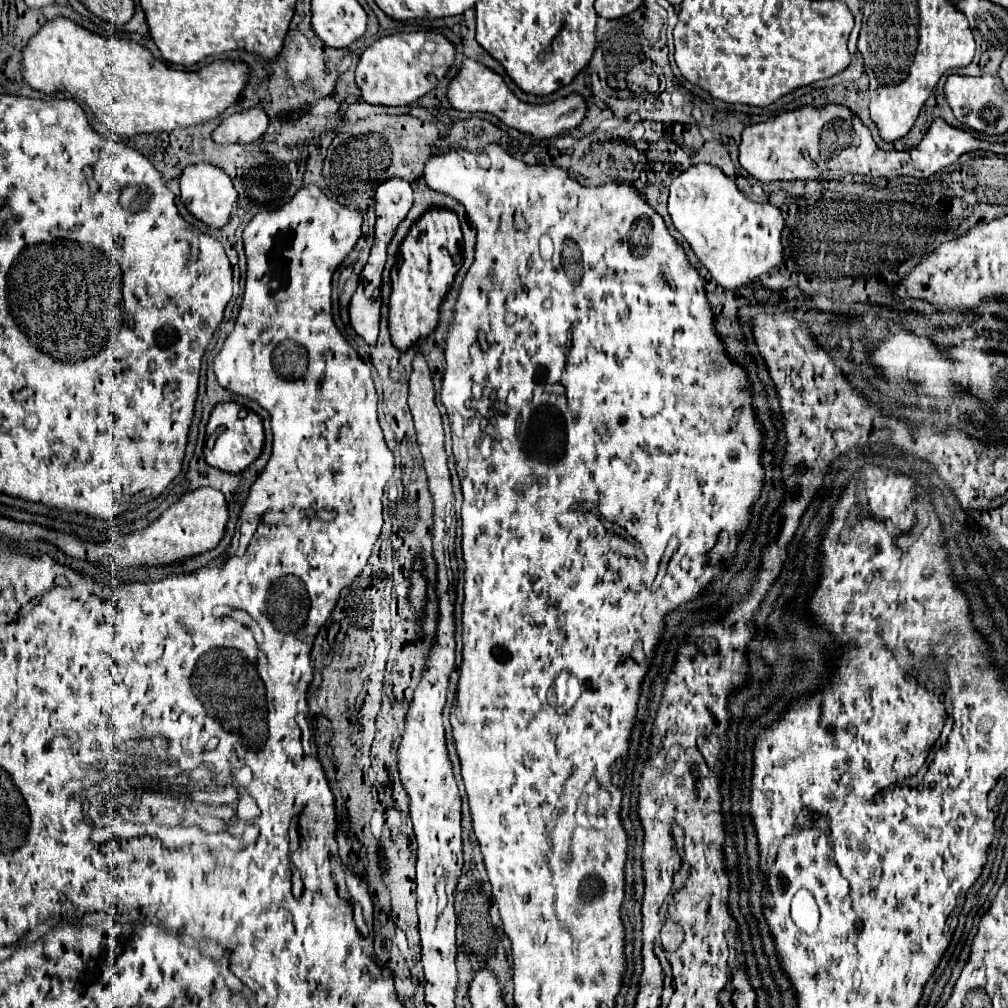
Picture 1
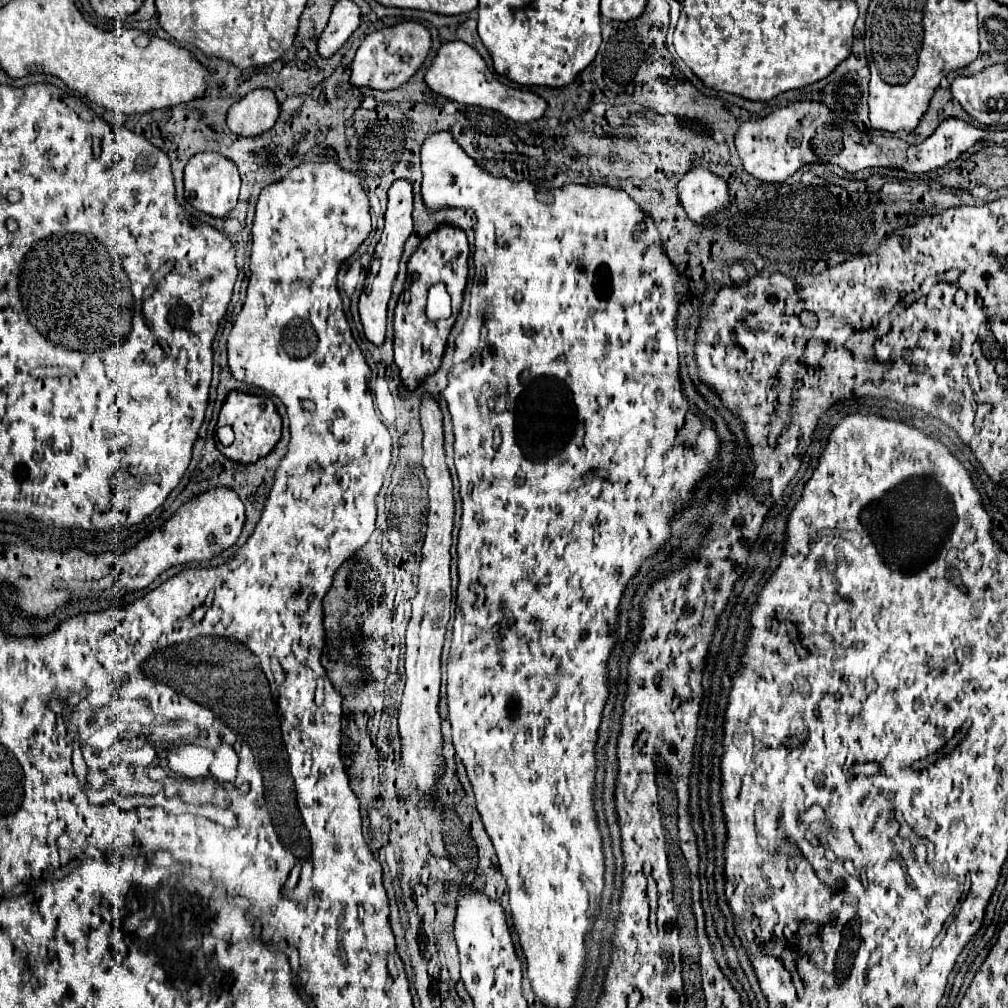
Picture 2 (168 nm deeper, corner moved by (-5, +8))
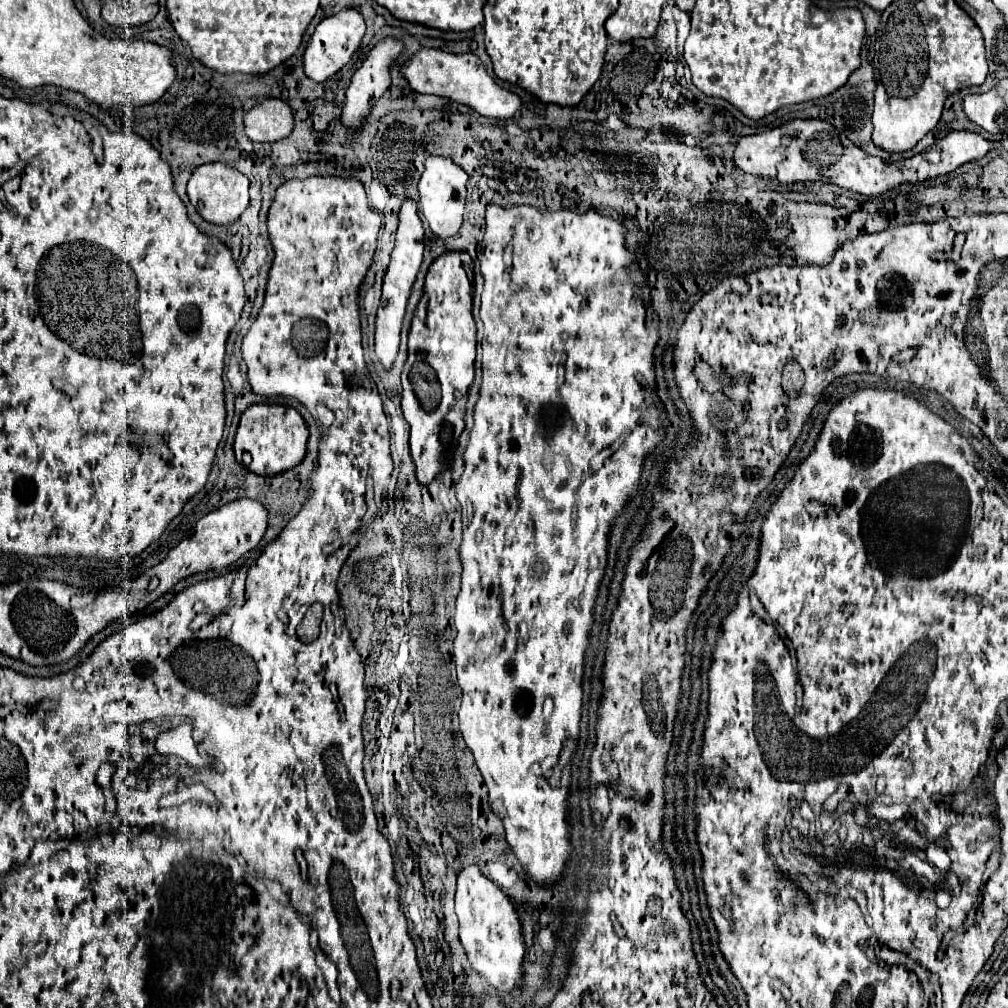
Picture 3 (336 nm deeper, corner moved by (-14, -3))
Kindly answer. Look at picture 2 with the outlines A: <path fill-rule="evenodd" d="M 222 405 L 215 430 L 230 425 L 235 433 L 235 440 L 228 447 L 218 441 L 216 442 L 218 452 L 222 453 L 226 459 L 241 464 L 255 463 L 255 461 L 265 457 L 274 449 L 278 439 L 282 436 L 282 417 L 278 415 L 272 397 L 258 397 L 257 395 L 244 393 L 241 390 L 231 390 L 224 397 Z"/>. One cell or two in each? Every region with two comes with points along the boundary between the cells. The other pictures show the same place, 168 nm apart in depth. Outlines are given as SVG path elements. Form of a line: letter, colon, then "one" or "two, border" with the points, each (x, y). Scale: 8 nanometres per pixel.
A: one

